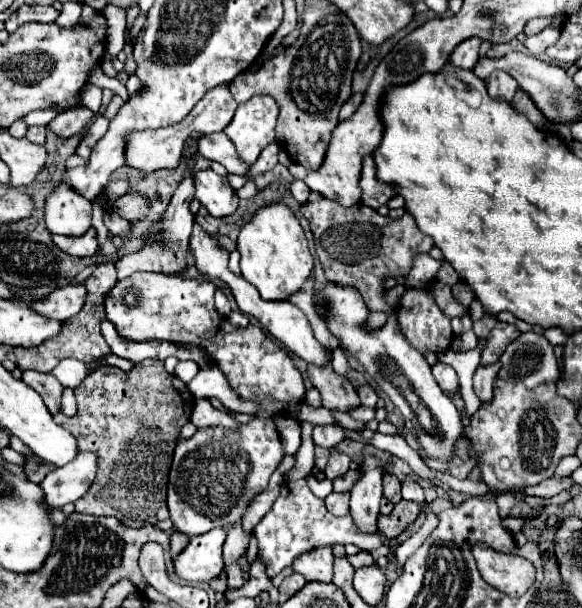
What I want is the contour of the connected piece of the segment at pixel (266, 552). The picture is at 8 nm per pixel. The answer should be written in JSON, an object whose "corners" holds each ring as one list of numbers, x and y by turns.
{"corners":[[305,479,299,481,285,481,281,485,281,493,277,501,273,503,271,511,257,523,253,533,259,539,259,555,267,567,267,575,275,577,281,569,289,567,295,557,301,553,321,547,321,545,333,545,333,543,353,543,363,551,373,551,383,545,383,535,379,531,373,531,373,535,361,535,357,527,353,527,353,519,347,517,335,517,327,511,325,503,311,493]]}

